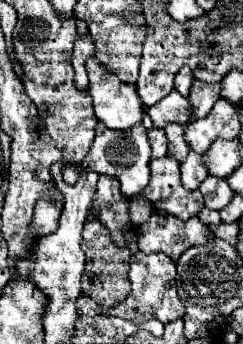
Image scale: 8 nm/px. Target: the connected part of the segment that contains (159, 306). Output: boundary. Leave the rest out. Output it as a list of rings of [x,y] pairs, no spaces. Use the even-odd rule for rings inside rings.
[[[137,252],[131,256],[131,270],[129,270],[129,280],[131,280],[131,294],[119,302],[117,306],[107,308],[103,314],[105,316],[121,316],[121,318],[129,318],[135,322],[143,322],[143,320],[151,320],[157,318],[163,324],[175,320],[175,318],[183,318],[185,314],[185,306],[181,304],[177,290],[175,290],[175,262],[163,254],[143,254]]]

